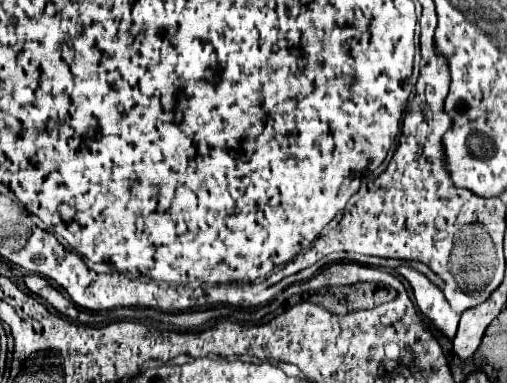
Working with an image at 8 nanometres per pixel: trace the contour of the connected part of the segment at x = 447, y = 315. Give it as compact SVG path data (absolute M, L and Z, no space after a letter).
M400 265L396 269L402 277L408 279L412 291L414 291L414 299L418 309L422 311L422 315L426 315L428 319L432 319L432 323L448 337L452 339L456 335L456 327L460 321L460 315L456 315L456 311L452 311L452 307L448 305L444 293L420 271L408 267L408 265Z

